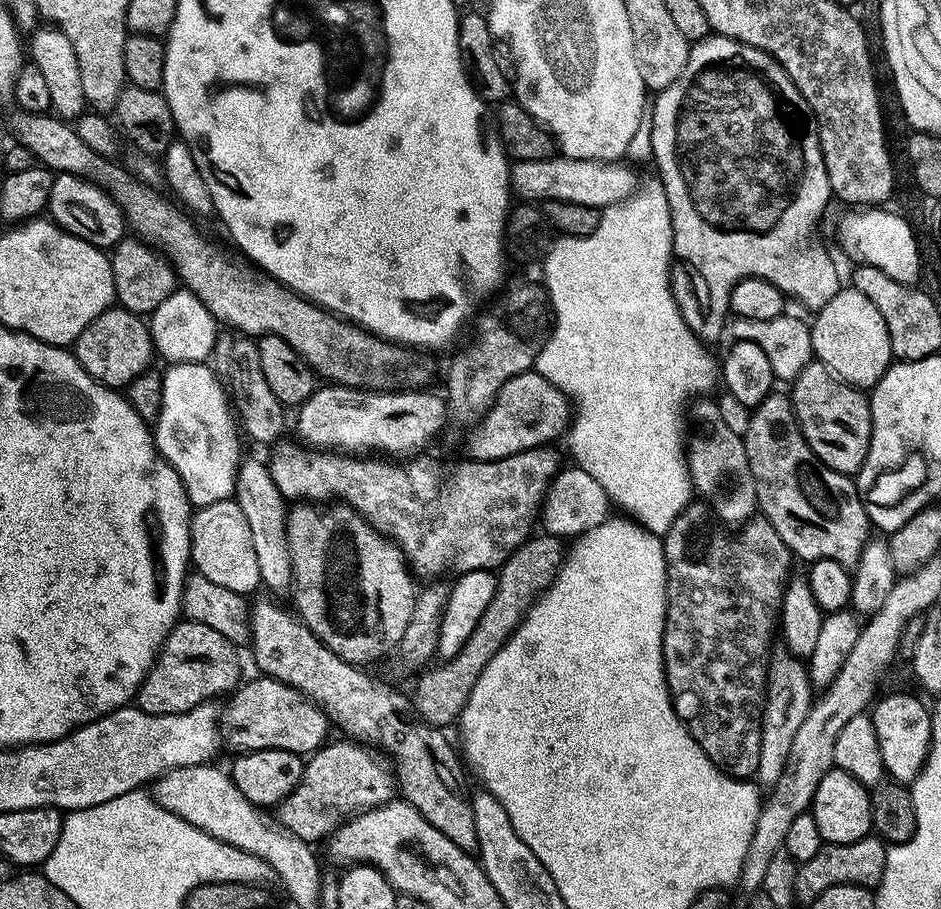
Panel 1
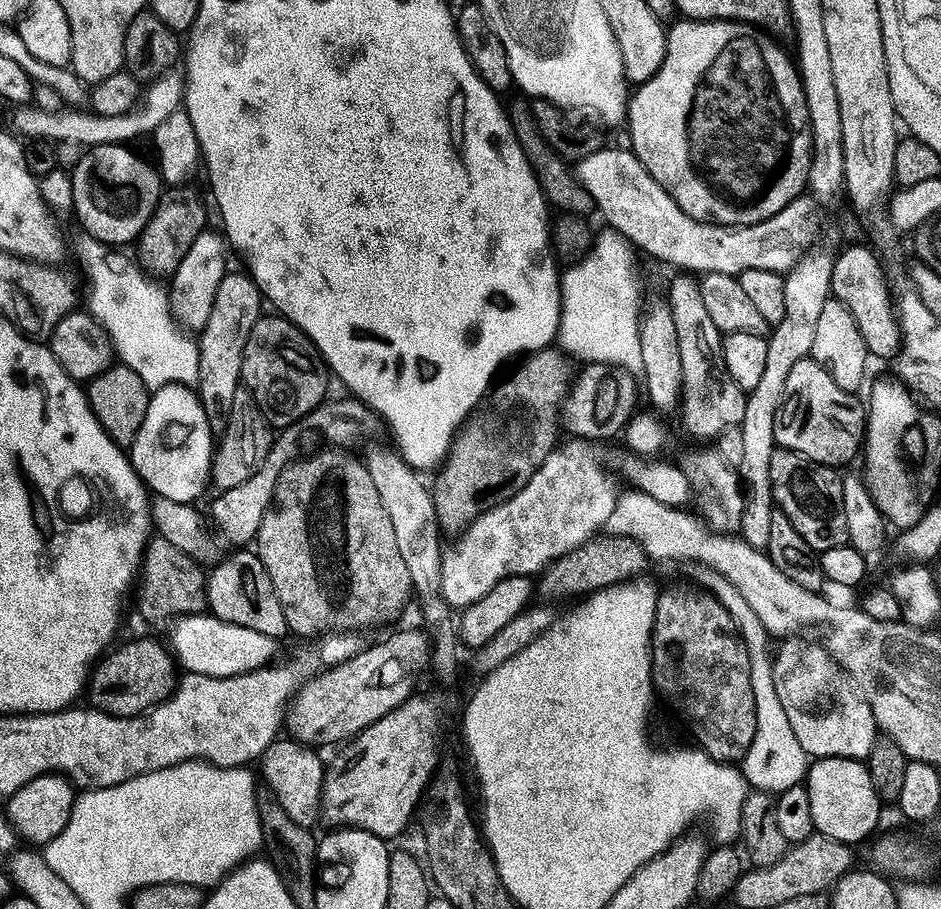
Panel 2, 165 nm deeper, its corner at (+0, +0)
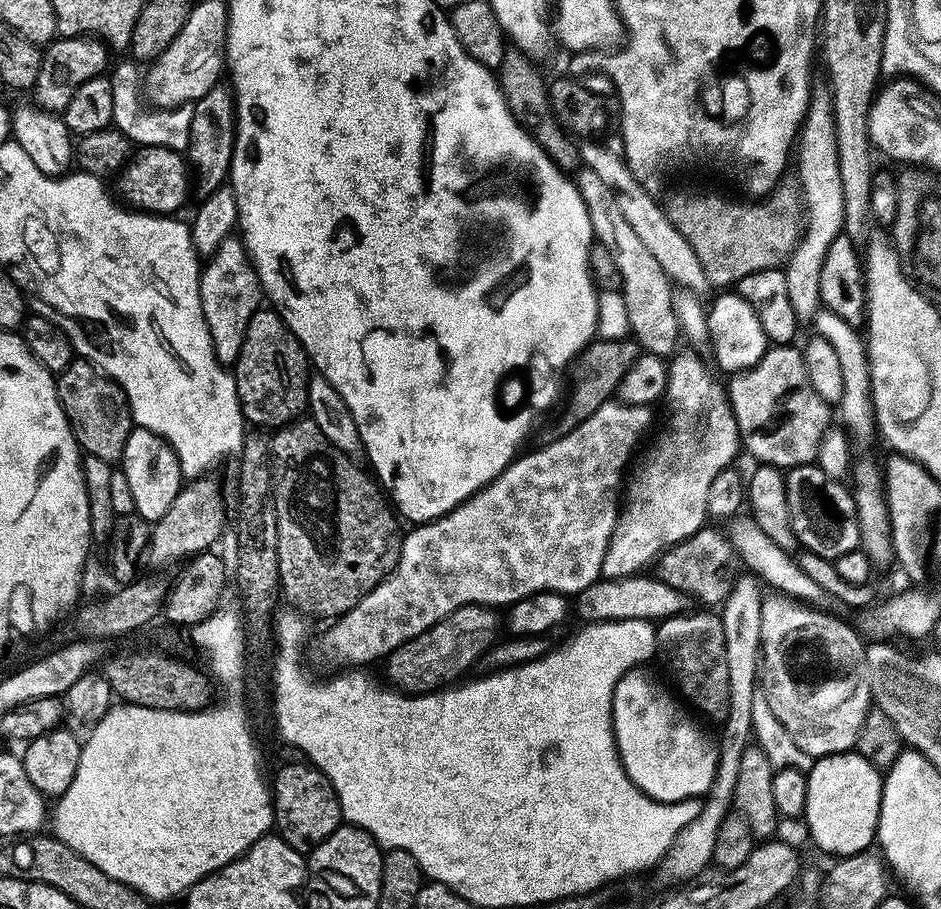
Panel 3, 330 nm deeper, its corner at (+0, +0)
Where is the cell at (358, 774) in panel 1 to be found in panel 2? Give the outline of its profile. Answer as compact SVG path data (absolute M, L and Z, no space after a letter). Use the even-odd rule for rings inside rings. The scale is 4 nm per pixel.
M413 694L405 704L395 708L390 714L386 714L382 718L378 718L378 722L374 722L366 730L362 730L356 736L353 736L351 740L347 741L339 749L340 753L333 758L332 764L327 765L324 773L324 785L320 791L320 811L319 815L326 823L332 824L333 829L338 828L361 828L366 830L370 834L380 836L385 842L392 842L392 839L407 826L408 823L413 823L414 817L417 815L417 809L420 807L420 801L428 790L430 777L437 771L438 759L436 760L436 740L430 733L435 730L440 724L440 704L436 700L427 700L426 697L420 696L421 694Z

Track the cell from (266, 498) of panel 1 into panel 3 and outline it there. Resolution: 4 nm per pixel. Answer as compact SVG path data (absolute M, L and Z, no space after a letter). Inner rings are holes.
M226 237L203 265L200 274L200 297L215 356L221 364L233 365L241 352L245 328L264 300L260 279L239 237Z

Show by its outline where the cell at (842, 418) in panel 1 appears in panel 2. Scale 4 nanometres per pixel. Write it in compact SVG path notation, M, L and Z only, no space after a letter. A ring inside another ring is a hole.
M807 358L796 362L787 375L784 396L774 418L777 445L819 464L850 463L861 451L866 436L866 408L858 397L842 390L816 360Z

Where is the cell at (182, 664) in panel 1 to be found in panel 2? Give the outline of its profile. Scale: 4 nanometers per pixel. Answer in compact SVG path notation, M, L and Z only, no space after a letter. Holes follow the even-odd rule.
M138 638L118 647L107 656L93 667L86 688L87 703L96 711L126 718L143 715L164 703L178 686L175 659L167 647L156 640Z

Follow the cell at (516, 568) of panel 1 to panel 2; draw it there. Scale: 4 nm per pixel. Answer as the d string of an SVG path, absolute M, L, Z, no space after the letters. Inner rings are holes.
M597 534L570 554L552 561L538 576L538 592L545 601L564 600L567 596L585 597L600 592L603 588L614 588L618 584L635 581L650 565L646 550L629 536Z

